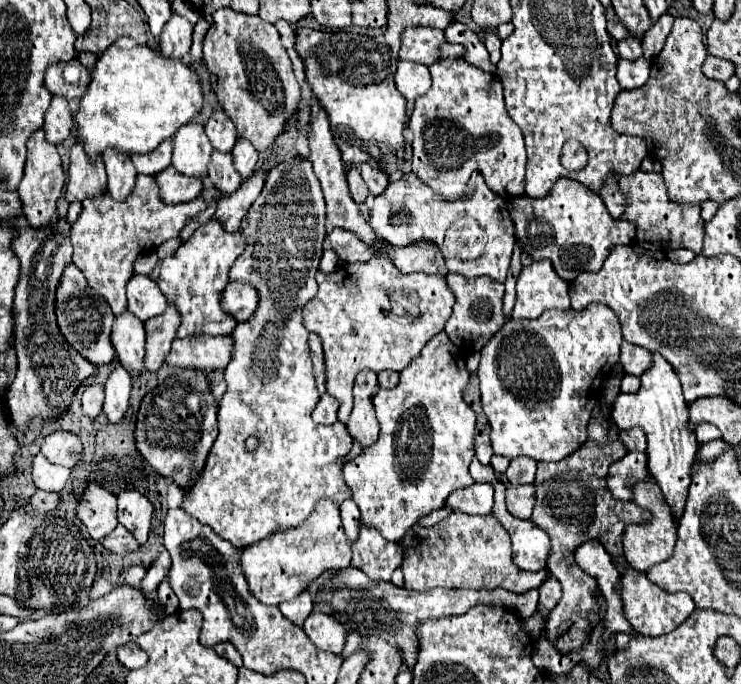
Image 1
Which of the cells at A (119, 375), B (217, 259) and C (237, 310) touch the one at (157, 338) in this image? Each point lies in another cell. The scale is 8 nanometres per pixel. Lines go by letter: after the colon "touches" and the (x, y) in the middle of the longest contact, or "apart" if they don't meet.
A: apart
B: touches (179, 316)
C: apart

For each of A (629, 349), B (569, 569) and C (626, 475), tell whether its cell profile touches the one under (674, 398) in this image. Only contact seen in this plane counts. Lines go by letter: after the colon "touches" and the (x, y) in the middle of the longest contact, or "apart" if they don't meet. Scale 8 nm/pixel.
A: touches (647, 368)
B: touches (614, 422)
C: touches (647, 462)

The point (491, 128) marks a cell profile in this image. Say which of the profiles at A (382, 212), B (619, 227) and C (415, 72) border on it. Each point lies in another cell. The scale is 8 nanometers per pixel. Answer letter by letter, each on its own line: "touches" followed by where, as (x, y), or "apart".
A: touches (465, 189)
B: touches (516, 195)
C: touches (428, 89)

